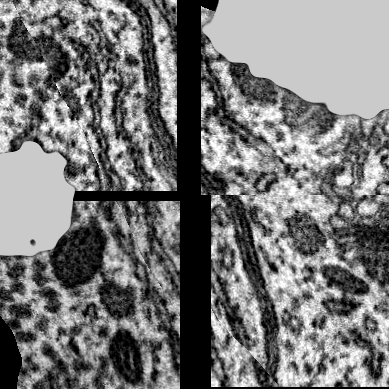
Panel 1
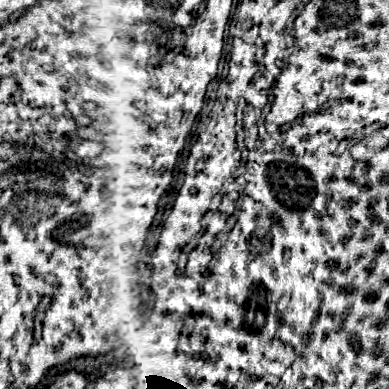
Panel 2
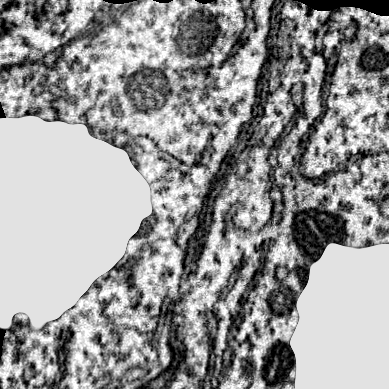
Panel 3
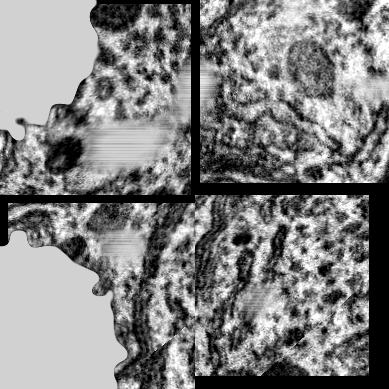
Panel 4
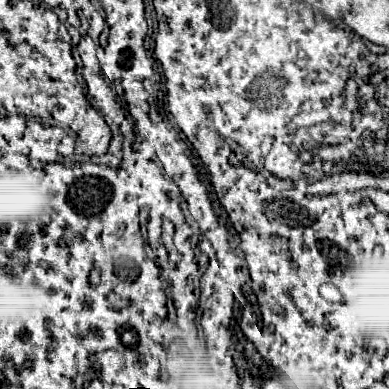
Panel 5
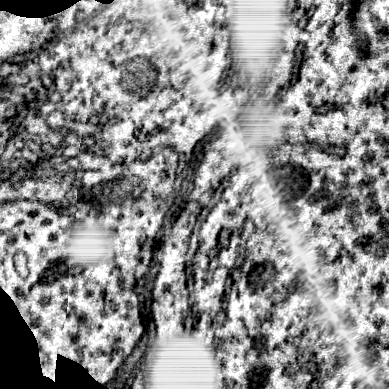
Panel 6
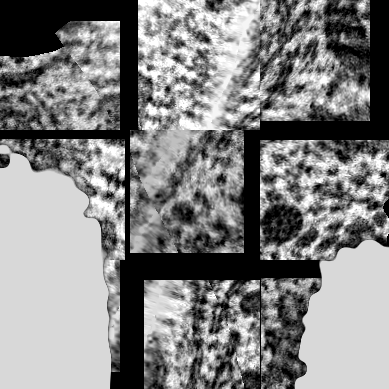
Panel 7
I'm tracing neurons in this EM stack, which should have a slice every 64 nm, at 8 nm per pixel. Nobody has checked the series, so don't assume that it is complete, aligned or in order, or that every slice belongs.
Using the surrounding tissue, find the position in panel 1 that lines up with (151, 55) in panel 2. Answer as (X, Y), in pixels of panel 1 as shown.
(263, 122)

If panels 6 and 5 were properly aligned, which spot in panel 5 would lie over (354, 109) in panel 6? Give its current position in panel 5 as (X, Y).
(24, 123)

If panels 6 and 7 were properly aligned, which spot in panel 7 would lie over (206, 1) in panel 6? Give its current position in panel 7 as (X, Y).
(221, 53)

